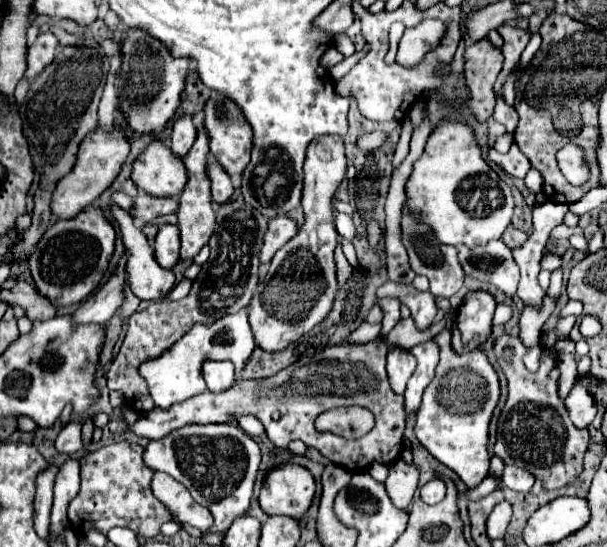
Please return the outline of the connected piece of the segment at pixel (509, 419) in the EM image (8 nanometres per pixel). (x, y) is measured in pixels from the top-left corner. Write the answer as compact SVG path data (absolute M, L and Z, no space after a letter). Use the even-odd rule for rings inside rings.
M501 336L495 342L497 360L507 376L509 382L509 398L505 408L501 410L499 424L497 424L497 442L495 452L499 452L505 464L517 464L529 468L537 478L545 480L547 490L559 490L581 476L583 472L583 454L589 446L589 432L579 430L571 424L567 410L557 396L557 360L555 354L543 350L541 354L541 372L529 372L521 356L525 354L523 344L519 338ZM505 350L513 350L513 362L505 362Z

